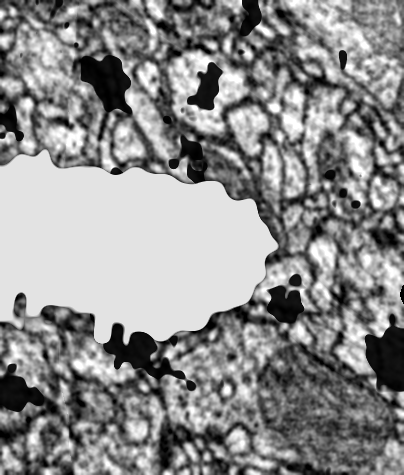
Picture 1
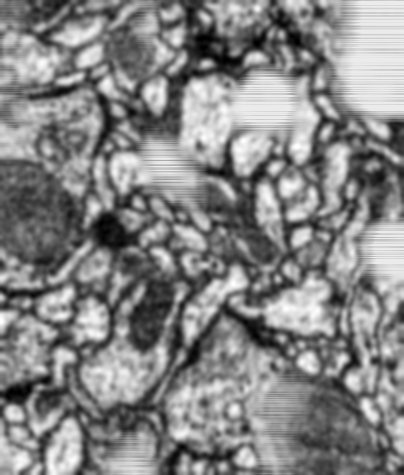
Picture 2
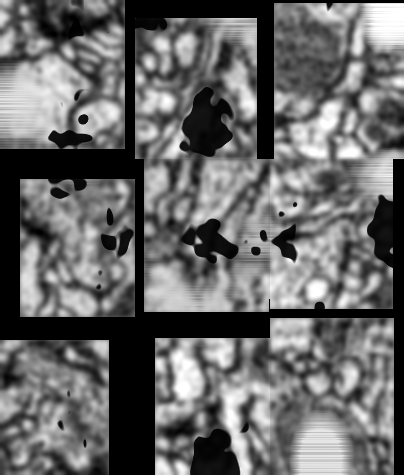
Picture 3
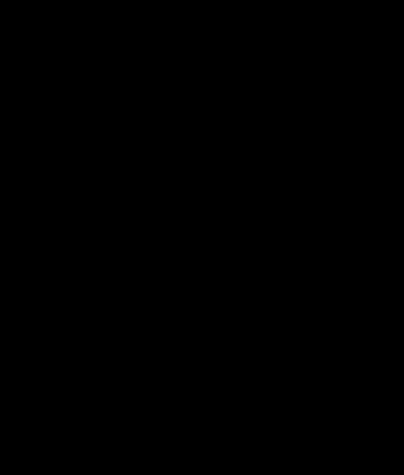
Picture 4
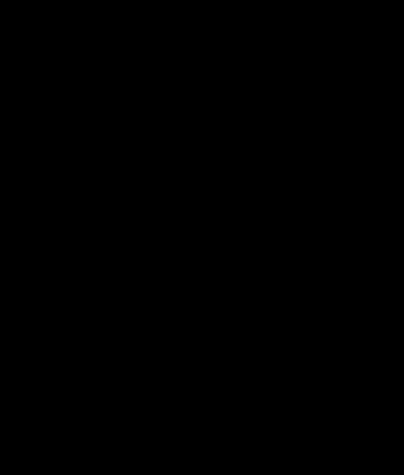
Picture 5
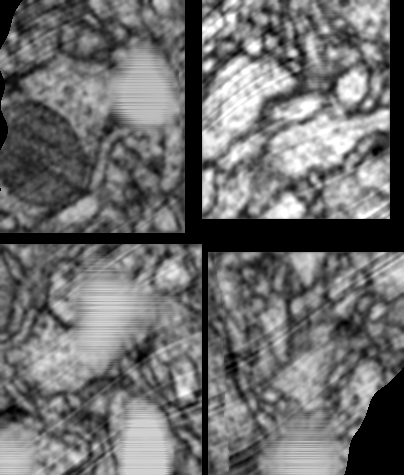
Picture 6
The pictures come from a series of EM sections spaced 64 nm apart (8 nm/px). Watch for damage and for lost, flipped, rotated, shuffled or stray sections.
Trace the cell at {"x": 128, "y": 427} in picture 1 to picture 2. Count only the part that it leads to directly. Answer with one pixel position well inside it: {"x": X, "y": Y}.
{"x": 146, "y": 442}

